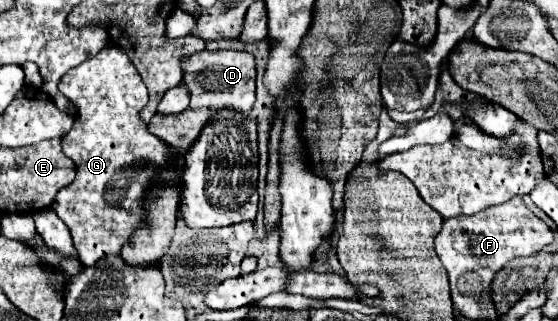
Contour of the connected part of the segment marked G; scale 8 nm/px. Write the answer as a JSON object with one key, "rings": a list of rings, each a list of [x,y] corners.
{"rings":[[[108,44],[96,60],[86,60],[66,72],[58,82],[58,90],[78,108],[72,130],[62,138],[64,154],[76,164],[76,180],[58,192],[52,210],[70,228],[82,264],[94,264],[102,256],[120,254],[130,228],[142,216],[138,200],[142,200],[142,192],[150,184],[150,172],[172,150],[156,136],[150,136],[140,120],[148,90],[120,46]]]}

